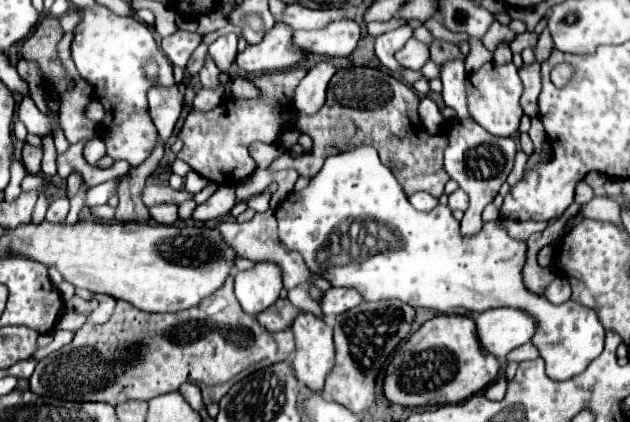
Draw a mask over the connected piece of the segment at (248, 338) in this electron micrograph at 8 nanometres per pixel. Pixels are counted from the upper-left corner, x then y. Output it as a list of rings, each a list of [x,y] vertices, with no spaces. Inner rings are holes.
[[[228,275],[228,281],[212,297],[180,313],[144,313],[128,301],[118,301],[108,323],[84,323],[72,343],[40,359],[30,377],[30,389],[36,395],[68,401],[106,401],[120,405],[128,399],[150,401],[152,397],[164,395],[166,365],[196,365],[192,367],[196,369],[196,377],[190,381],[222,385],[256,367],[268,367],[280,361],[282,353],[284,361],[290,359],[294,353],[292,331],[286,329],[286,341],[276,345],[274,335],[240,309],[232,281],[234,275]],[[230,365],[232,373],[228,373]],[[198,369],[200,373],[208,369],[208,377],[198,375]],[[216,369],[220,369],[218,375]]]

